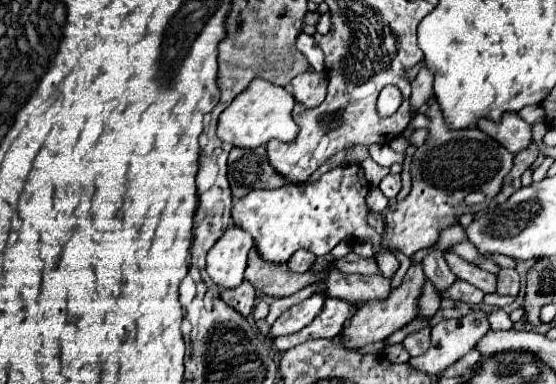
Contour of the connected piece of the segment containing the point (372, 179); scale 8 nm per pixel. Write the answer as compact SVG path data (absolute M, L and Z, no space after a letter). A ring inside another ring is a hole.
M369 157L369 159L365 159L365 161L361 163L361 167L363 167L365 177L367 177L367 181L369 181L369 185L371 185L371 187L377 187L377 185L379 185L379 181L389 173L389 167L381 167L381 165L377 165L371 157Z

